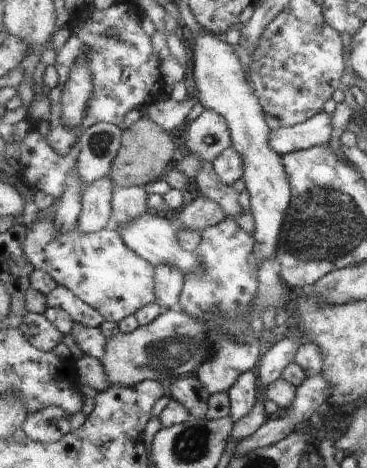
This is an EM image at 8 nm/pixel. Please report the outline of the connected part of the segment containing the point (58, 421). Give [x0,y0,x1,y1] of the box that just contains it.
[22,405,72,443]

